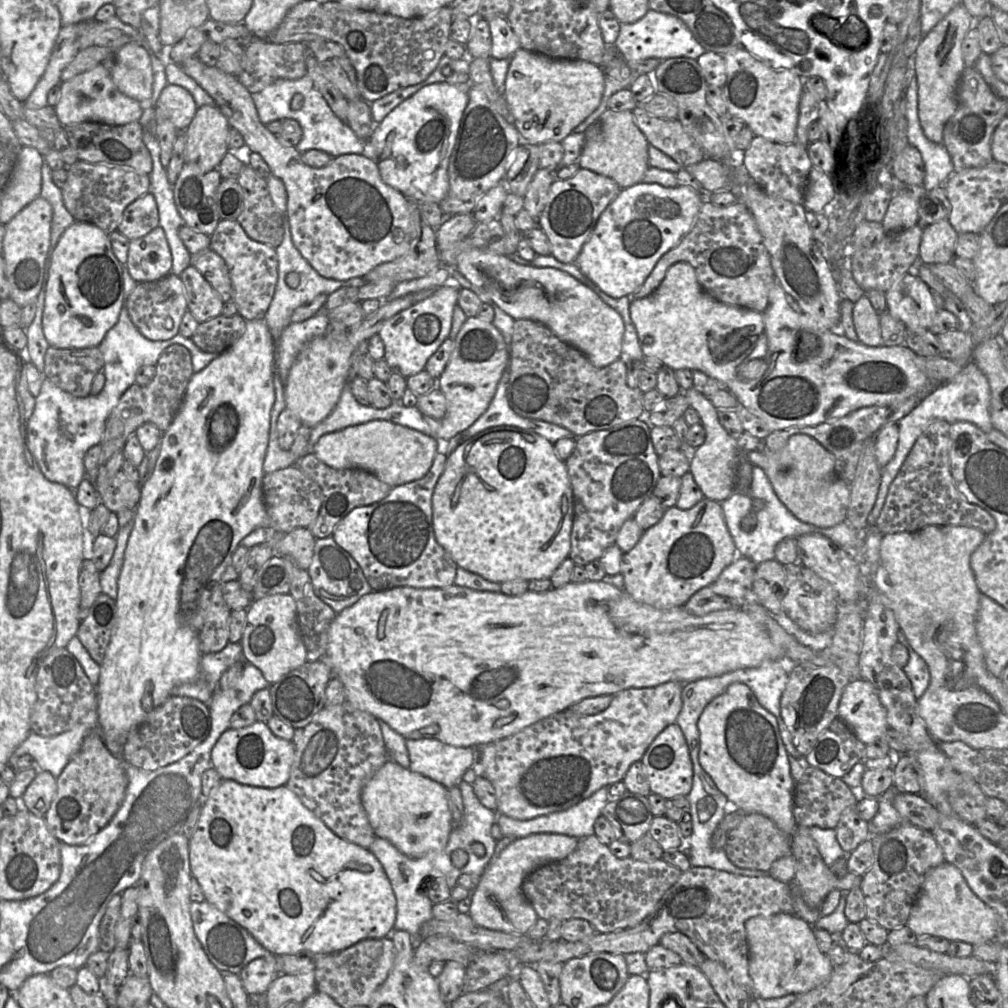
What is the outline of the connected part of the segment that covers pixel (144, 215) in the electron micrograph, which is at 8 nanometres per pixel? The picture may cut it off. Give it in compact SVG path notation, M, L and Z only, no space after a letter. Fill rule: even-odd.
M148 192L129 204L120 219L117 231L129 240L141 238L159 226L158 207Z

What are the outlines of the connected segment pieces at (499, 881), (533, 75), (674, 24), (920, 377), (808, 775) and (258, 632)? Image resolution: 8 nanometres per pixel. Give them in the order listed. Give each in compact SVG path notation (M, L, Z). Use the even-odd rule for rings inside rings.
M537 833L513 840L498 856L493 856L485 868L468 914L484 928L526 935L539 917L522 890L525 878L542 865L566 858L576 849L578 841L575 837L554 833Z
M519 48L511 57L504 97L513 116L513 125L527 144L561 142L599 106L605 86L604 70L584 60L554 59Z
M651 9L634 23L621 23L619 36L613 45L619 49L631 69L631 83L639 76L636 67L644 59L664 60L676 57L697 59L706 52L680 18Z
M677 262L675 264L673 264L667 271L665 278L663 279L662 283L660 284L660 286L649 296L645 297L645 298L641 298L641 299L634 299L632 300L631 304L630 304L630 317L631 320L636 328L637 331L637 335L638 335L638 339L639 339L639 344L641 346L643 355L645 358L657 358L659 359L664 365L670 367L672 370L677 371L677 370L681 370L681 369L689 369L690 371L694 371L694 370L699 370L703 373L705 373L709 378L714 378L716 380L718 380L727 390L729 390L738 400L739 405L742 405L744 407L746 407L751 413L753 413L755 416L757 416L758 418L760 418L767 426L767 428L769 429L769 431L773 432L776 430L784 430L790 427L806 427L806 426L817 426L819 424L825 423L827 421L834 421L836 419L839 419L859 408L862 407L866 407L866 406L872 406L872 405L888 405L891 404L893 402L897 402L900 400L903 400L905 398L908 398L914 394L917 394L918 392L920 392L921 390L927 390L927 392L930 392L937 384L942 384L942 383L931 383L928 379L928 377L925 375L925 373L916 365L916 357L919 357L919 355L917 355L916 353L914 353L910 348L908 348L907 346L900 345L900 346L877 346L877 347L872 347L872 346L866 346L864 344L862 344L861 342L856 342L856 341L852 341L850 339L848 339L846 336L844 336L839 330L828 330L824 333L822 333L819 337L820 342L821 342L821 349L820 351L809 358L806 359L798 359L796 356L796 352L797 352L797 342L798 342L798 334L801 331L800 325L799 325L799 321L800 321L800 317L801 317L802 313L801 312L796 312L794 311L789 304L786 301L786 293L783 290L782 286L780 285L780 283L778 281L776 281L776 283L773 285L773 287L771 288L770 292L769 292L769 304L767 309L763 312L760 313L758 311L754 311L751 309L747 309L747 308L742 308L742 307L738 307L738 306L734 306L734 305L728 305L725 303L722 303L720 301L718 301L717 299L715 299L714 297L712 297L711 295L709 295L703 288L702 286L699 284L698 280L697 280L697 276L696 276L696 272L695 269L687 262ZM762 333L765 333L767 336L767 340L768 340L768 354L766 356L766 363L767 363L767 368L765 373L756 379L753 380L744 380L742 379L738 372L737 372L737 367L738 365L753 351L753 349L756 346L756 342L759 338L759 336Z
M805 766L801 779L795 784L793 816L797 826L836 829L846 808L859 801L859 793L849 788L840 778L832 777L823 771Z
M274 594L253 601L248 608L240 643L245 662L256 666L270 684L307 662L297 621L297 606L292 595Z

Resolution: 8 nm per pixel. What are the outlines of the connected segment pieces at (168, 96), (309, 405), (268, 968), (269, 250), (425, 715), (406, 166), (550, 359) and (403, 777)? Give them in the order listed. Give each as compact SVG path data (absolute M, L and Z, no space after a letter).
M167 84L159 96L159 105L166 109L167 115L178 129L184 131L192 122L198 106L192 94L182 86Z
M423 290L423 291L419 291L416 293L411 293L411 294L407 294L403 297L400 298L396 298L393 300L384 300L383 303L381 304L381 306L379 307L379 309L372 314L371 316L367 316L365 317L365 319L360 323L360 325L358 325L355 329L351 329L348 337L346 340L333 340L331 338L327 338L326 336L318 336L314 339L312 339L311 341L309 341L307 344L305 344L305 346L302 348L302 350L299 352L299 354L297 355L293 365L291 366L288 376L287 376L287 381L286 384L284 386L284 399L285 399L285 404L286 404L286 408L289 409L290 411L292 411L297 418L301 421L302 425L305 425L309 428L313 428L315 427L318 423L320 423L321 421L323 421L336 407L341 393L343 391L343 388L345 386L345 384L347 382L349 382L349 370L352 366L352 359L353 358L358 358L358 367L359 367L359 358L367 353L367 345L368 345L368 340L374 336L374 335L378 335L380 329L383 327L383 325L393 316L395 316L396 314L400 313L403 310L408 309L409 307L413 306L414 304L426 299L427 297L429 297L432 293L434 292L434 290Z
M270 952L252 960L239 973L242 985L249 995L264 995L278 975L277 957Z
M220 219L216 229L210 236L210 249L225 261L233 288L232 301L236 304L237 314L246 321L264 319L272 301L278 280L278 258L275 248L251 239L237 220Z
M587 580L583 583L570 582L546 592L528 590L520 596L476 591L457 585L447 588L398 587L383 591L373 590L336 615L328 632L325 660L332 668L332 676L335 675L343 683L348 702L379 721L386 722L405 739L433 738L455 747L479 747L512 736L540 720L570 709L586 698L616 695L630 688L652 688L670 681L687 684L739 669L755 668L765 660L785 659L782 650L772 644L767 633L752 620L746 609L720 610L704 616L692 615L685 607L661 610L637 602L624 589L616 588L605 581Z
M445 82L429 84L415 94L401 102L396 106L379 124L375 124L373 132L369 138L370 151L372 152L372 159L377 163L378 170L382 181L391 186L392 188L401 192L409 200L415 200L416 202L434 202L439 204L447 195L449 190L449 179L448 179L448 165L450 155L455 144L456 136L460 126L460 121L466 108L469 97L467 91L471 87L471 82L465 84L451 85Z
M524 319L514 322L510 343L507 400L517 415L556 424L572 432L575 437L581 437L638 419L645 409L643 394L639 388L632 389L627 385L627 366L621 359L604 368L596 368L583 353L561 341L545 325Z
M390 759L365 783L361 802L375 836L391 842L400 852L420 858L430 851L442 850L453 829L447 788Z

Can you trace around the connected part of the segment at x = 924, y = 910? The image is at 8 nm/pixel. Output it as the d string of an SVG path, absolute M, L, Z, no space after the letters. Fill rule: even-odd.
M945 861L925 875L906 926L916 936L937 936L978 945L994 941L996 914L972 892L959 869Z

